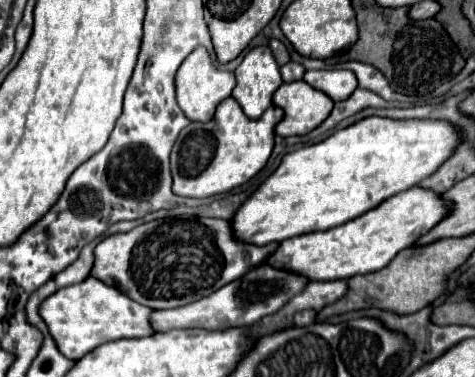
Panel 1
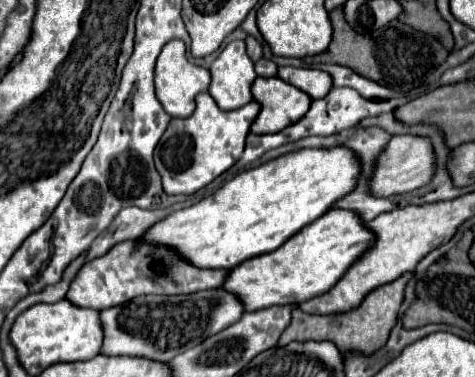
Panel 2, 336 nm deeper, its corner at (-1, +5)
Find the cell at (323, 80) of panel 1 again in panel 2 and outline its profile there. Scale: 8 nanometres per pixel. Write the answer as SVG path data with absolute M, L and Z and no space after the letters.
M280 67L278 77L286 83L302 89L312 99L320 99L328 95L332 89L332 77L320 69L296 69L296 67Z

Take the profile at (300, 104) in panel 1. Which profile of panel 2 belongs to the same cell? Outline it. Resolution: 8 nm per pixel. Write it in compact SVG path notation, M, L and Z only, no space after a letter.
M258 77L252 85L252 95L260 103L260 115L252 123L252 133L278 133L280 129L300 121L308 113L312 99L296 89L294 85L282 81L280 77Z

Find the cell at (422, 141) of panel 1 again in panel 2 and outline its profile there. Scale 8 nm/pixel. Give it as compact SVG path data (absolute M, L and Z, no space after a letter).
M298 149L256 169L248 169L200 203L174 211L142 237L172 245L182 257L204 269L234 269L238 263L276 251L308 223L322 217L336 201L354 191L360 159L352 149Z

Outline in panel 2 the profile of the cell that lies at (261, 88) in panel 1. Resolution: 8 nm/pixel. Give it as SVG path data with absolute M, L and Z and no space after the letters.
M230 41L210 67L212 83L208 93L220 109L232 111L250 103L252 83L256 81L254 63L246 53L244 41Z

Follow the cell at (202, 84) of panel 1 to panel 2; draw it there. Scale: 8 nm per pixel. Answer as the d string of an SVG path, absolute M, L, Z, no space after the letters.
M174 39L174 41L168 41L164 45L164 49L158 57L158 63L156 63L154 83L156 83L156 97L170 117L190 117L196 109L196 101L194 101L196 95L204 93L208 89L210 81L212 81L212 75L208 69L198 67L198 65L188 61L184 41Z

